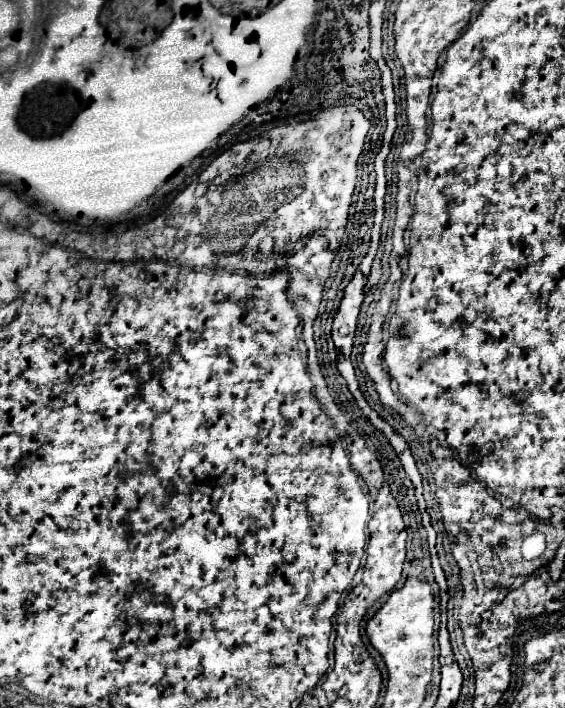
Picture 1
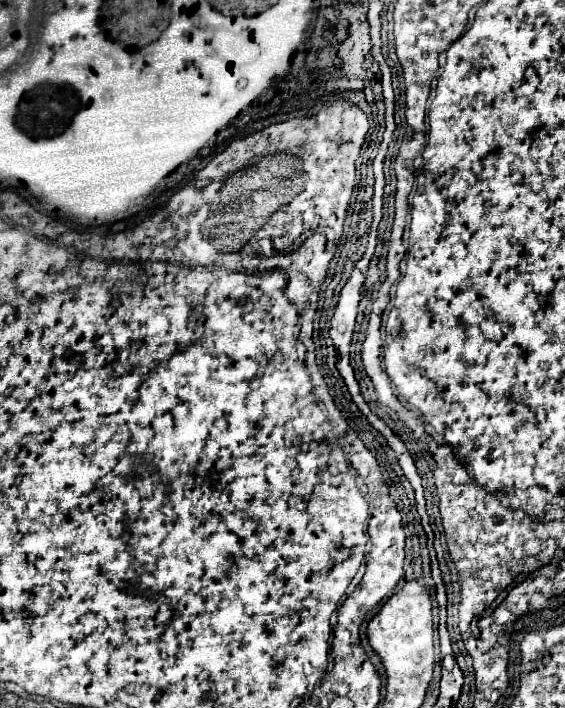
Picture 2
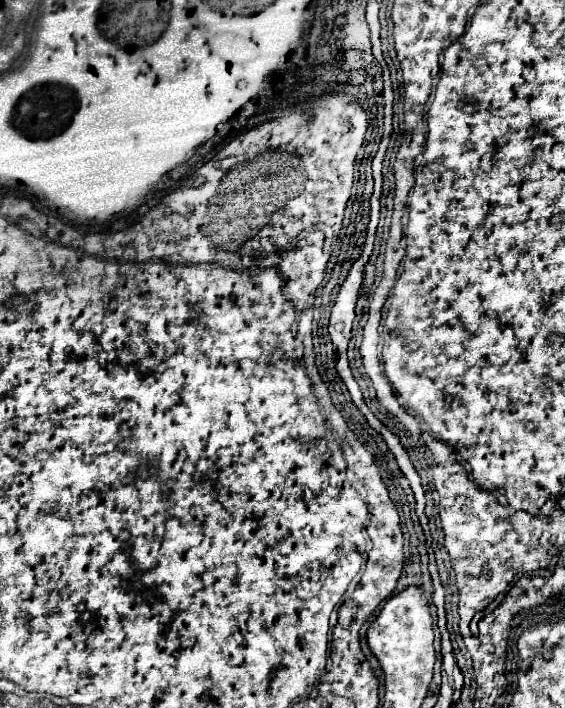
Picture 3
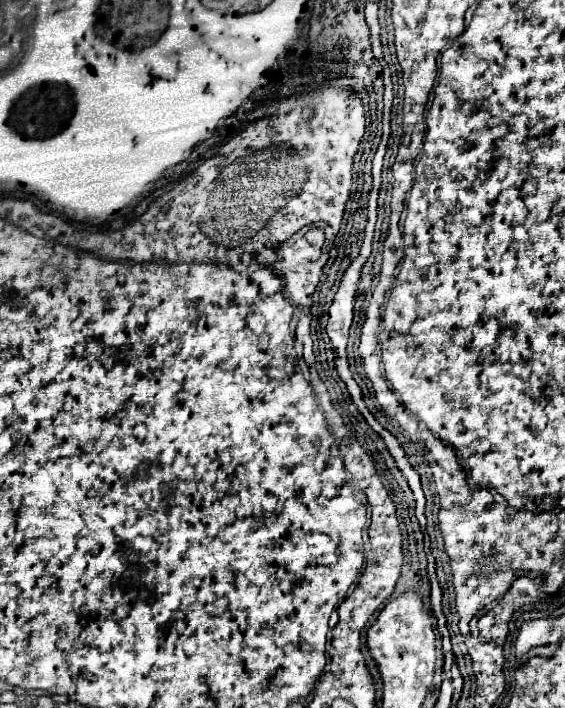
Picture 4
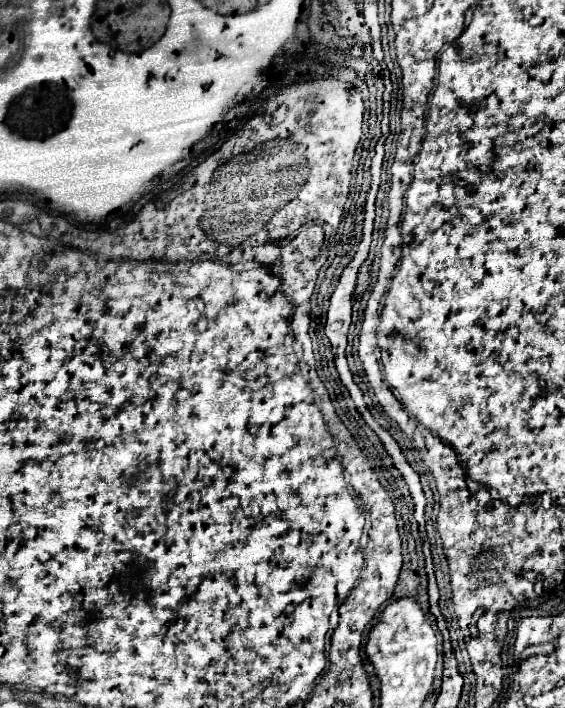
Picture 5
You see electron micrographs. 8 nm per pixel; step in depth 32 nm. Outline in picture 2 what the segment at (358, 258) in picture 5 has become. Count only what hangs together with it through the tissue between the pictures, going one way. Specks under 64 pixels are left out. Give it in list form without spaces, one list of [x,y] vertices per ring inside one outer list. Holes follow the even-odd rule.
[[[372,232],[370,240],[368,240],[366,254],[354,266],[350,280],[346,282],[346,286],[340,292],[340,300],[338,300],[338,306],[336,306],[334,316],[332,316],[330,338],[332,338],[336,350],[340,352],[342,358],[348,358],[348,354],[350,354],[350,342],[352,342],[352,334],[354,334],[354,322],[356,322],[356,314],[358,314],[358,304],[362,300],[360,288],[362,288],[362,284],[366,280],[368,264],[370,264],[372,256],[374,256],[376,244],[378,244],[378,238],[376,238],[376,232]]]

